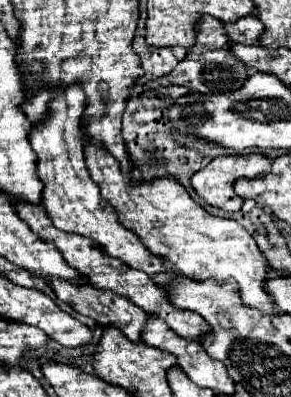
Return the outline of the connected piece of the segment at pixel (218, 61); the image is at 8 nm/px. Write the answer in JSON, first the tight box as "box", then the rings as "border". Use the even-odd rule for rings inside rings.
{"box":[158,16,248,94],"border":[[[212,16],[202,18],[198,24],[198,32],[196,32],[196,44],[188,50],[186,58],[182,62],[178,62],[178,66],[168,76],[158,78],[160,86],[180,84],[180,86],[186,86],[186,88],[202,92],[202,94],[228,92],[228,90],[240,88],[242,80],[248,76],[248,72],[240,60],[234,60],[234,56],[230,56],[228,42],[230,40],[228,40],[224,24],[220,20],[216,20]]]}

